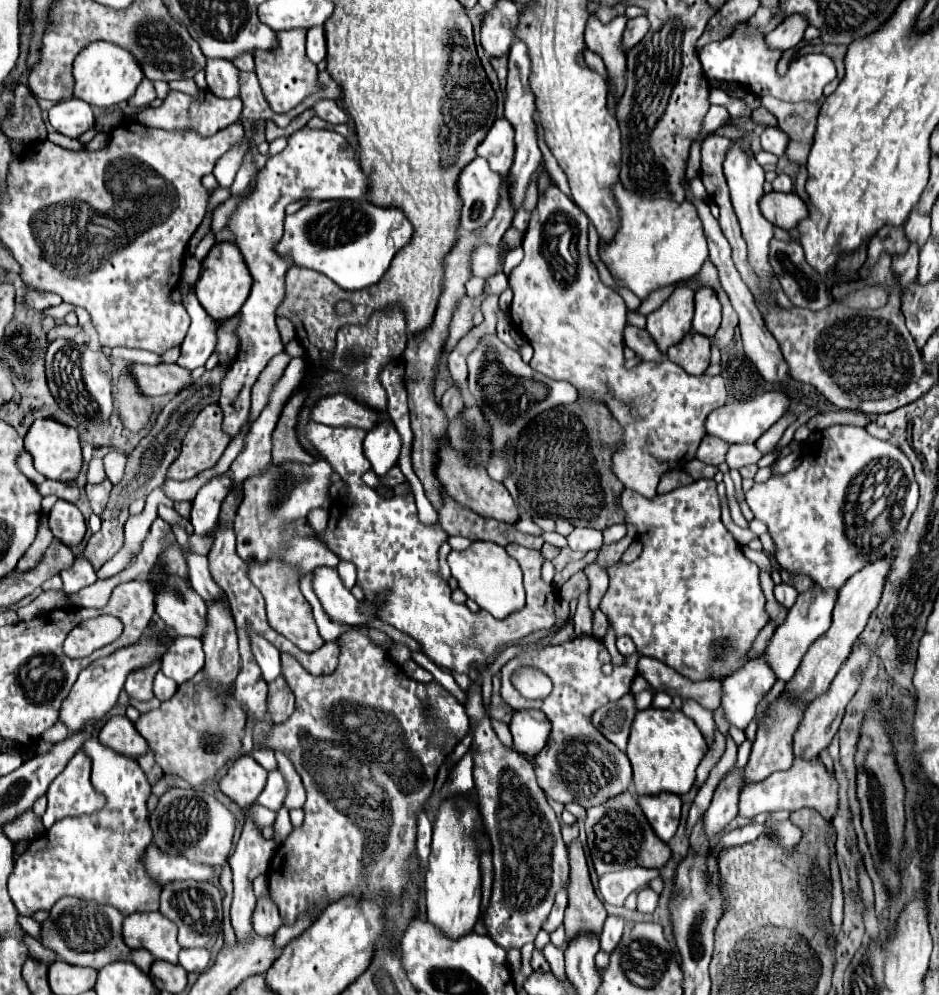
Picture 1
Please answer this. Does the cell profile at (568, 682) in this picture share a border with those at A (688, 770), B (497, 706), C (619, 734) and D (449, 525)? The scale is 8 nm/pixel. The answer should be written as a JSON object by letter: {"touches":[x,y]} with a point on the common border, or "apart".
{"A":{"touches":[631,768]},"B":{"touches":[506,702]},"C":{"touches":[598,727]},"D":"apart"}

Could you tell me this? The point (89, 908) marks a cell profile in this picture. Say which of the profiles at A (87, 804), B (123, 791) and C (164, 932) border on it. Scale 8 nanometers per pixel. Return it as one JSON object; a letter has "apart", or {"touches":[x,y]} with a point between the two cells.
{"A":"apart","B":{"touches":[89,900]},"C":{"touches":[129,946]}}

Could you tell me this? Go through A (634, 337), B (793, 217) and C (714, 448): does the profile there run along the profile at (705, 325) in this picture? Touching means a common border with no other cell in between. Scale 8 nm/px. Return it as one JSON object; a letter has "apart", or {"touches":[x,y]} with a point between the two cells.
{"A":"apart","B":"apart","C":"apart"}

